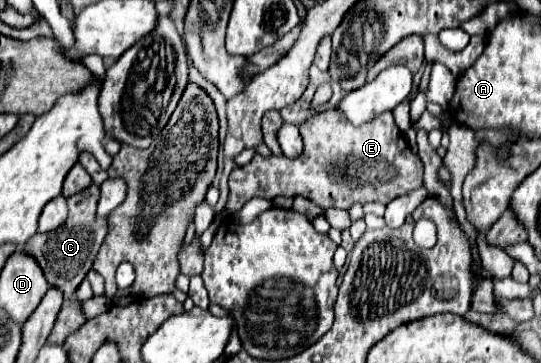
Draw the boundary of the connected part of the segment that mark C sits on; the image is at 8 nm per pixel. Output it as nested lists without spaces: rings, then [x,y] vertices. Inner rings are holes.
[[[91,185],[89,189],[85,189],[85,193],[73,193],[73,197],[65,197],[65,199],[69,205],[67,221],[51,233],[33,235],[25,243],[23,249],[39,261],[49,285],[59,287],[63,291],[65,299],[69,299],[75,293],[75,289],[79,287],[79,283],[85,279],[87,271],[91,269],[93,259],[99,251],[99,245],[103,243],[103,239],[107,235],[107,223],[105,223],[105,219],[97,219],[97,215],[95,215],[95,207],[97,207],[97,199],[99,199],[97,185]]]

